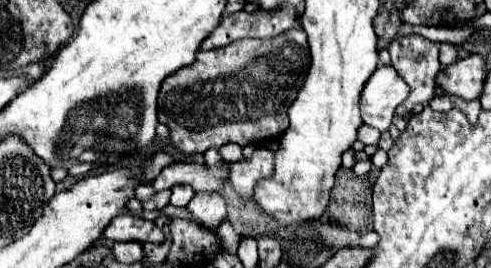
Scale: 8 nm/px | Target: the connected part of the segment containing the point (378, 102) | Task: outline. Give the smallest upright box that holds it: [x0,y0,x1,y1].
[361,66,409,132]

